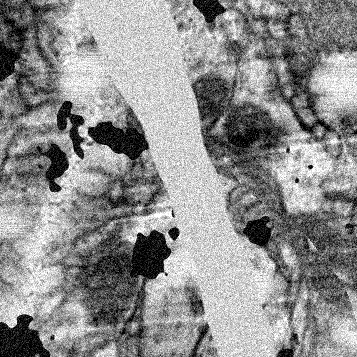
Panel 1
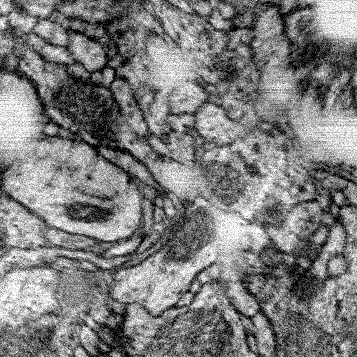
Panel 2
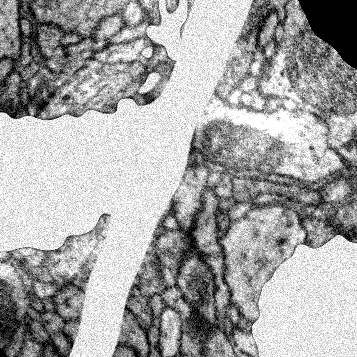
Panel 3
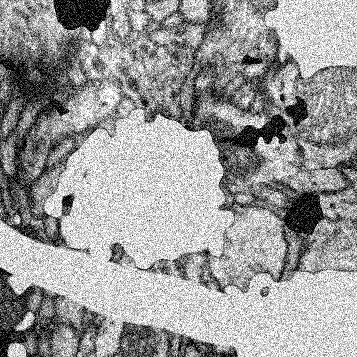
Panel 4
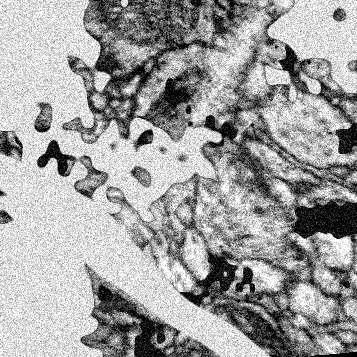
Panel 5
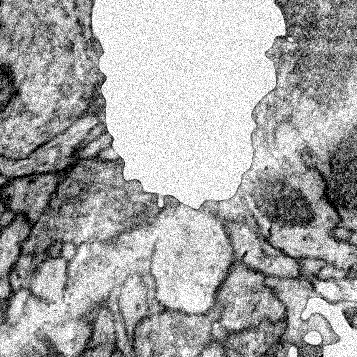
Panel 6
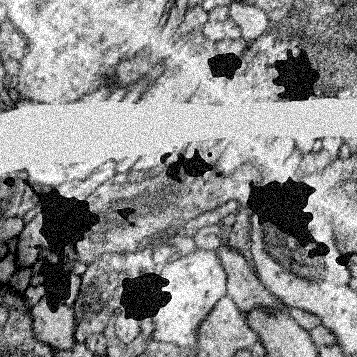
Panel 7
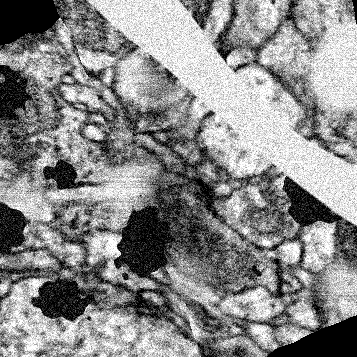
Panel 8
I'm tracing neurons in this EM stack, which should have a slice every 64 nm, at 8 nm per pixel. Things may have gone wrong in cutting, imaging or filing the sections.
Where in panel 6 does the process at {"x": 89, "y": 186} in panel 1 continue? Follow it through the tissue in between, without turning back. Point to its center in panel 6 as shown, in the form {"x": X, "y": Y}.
{"x": 52, "y": 159}

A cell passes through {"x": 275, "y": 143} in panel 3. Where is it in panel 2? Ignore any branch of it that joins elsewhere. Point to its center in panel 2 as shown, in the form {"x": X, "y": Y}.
{"x": 200, "y": 237}

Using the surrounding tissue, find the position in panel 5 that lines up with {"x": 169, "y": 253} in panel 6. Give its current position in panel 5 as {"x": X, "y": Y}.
{"x": 299, "y": 150}

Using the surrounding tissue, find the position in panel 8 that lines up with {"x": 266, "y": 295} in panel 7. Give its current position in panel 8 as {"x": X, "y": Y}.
{"x": 238, "y": 19}

